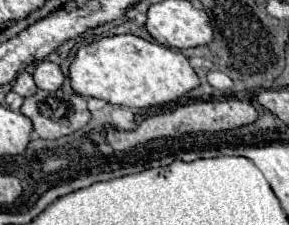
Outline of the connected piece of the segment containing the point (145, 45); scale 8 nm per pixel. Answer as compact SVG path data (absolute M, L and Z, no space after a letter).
M133 34L109 36L81 46L69 68L69 78L77 94L95 96L105 102L129 108L173 102L199 86L199 76L191 68L187 56Z

